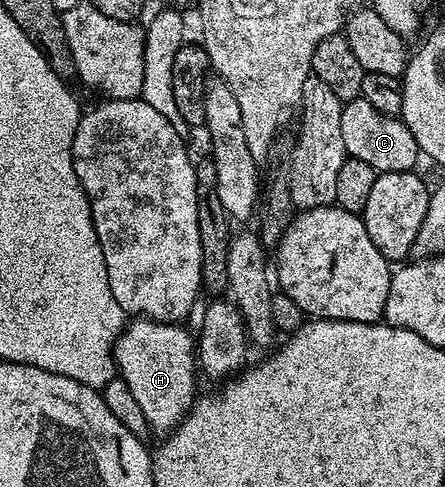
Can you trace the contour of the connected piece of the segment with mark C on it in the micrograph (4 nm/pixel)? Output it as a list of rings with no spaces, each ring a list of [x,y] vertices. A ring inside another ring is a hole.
[[[357,97],[342,105],[341,127],[346,155],[355,160],[363,160],[363,164],[371,164],[371,168],[378,174],[403,172],[416,167],[419,151],[415,136],[411,136],[411,128],[407,128],[400,117],[379,112],[379,108],[367,99]]]

